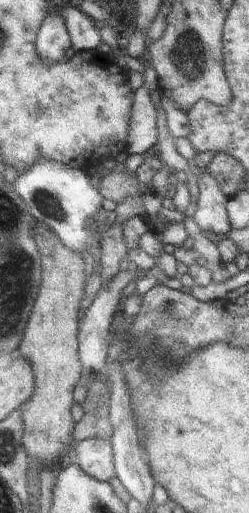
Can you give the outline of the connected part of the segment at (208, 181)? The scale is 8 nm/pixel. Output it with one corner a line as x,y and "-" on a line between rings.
202,169
197,178
197,188
199,188
199,198
197,198
197,207
192,217
193,222
202,231
227,236
232,229
225,208
229,198
219,190
215,178
205,169

